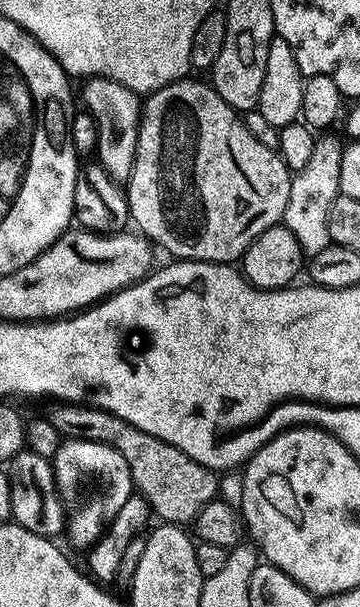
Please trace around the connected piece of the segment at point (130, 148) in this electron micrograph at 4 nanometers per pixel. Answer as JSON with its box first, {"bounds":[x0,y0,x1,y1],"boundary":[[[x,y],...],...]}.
{"bounds":[82,76,144,186],"boundary":[[[96,76],[85,81],[86,89],[82,96],[86,99],[85,107],[98,121],[98,147],[96,149],[97,163],[101,164],[111,180],[122,186],[129,176],[136,172],[138,158],[138,129],[144,115],[143,105],[140,103],[139,93],[133,92],[115,80],[106,80]]]}

